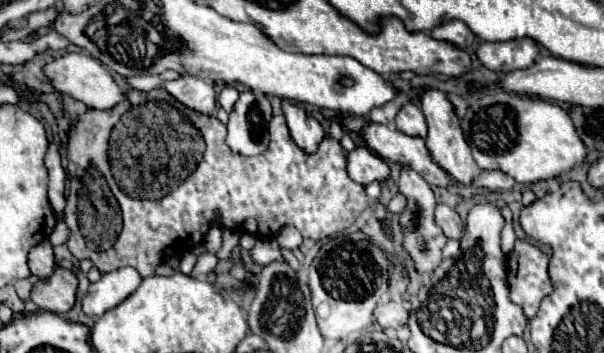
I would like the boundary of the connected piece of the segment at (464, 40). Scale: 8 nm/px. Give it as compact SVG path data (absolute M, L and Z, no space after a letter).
M457 19L445 21L445 23L437 25L431 31L431 37L443 39L443 41L449 41L449 43L455 43L459 49L467 49L475 41L475 35L471 33L471 29L463 21L457 21Z

